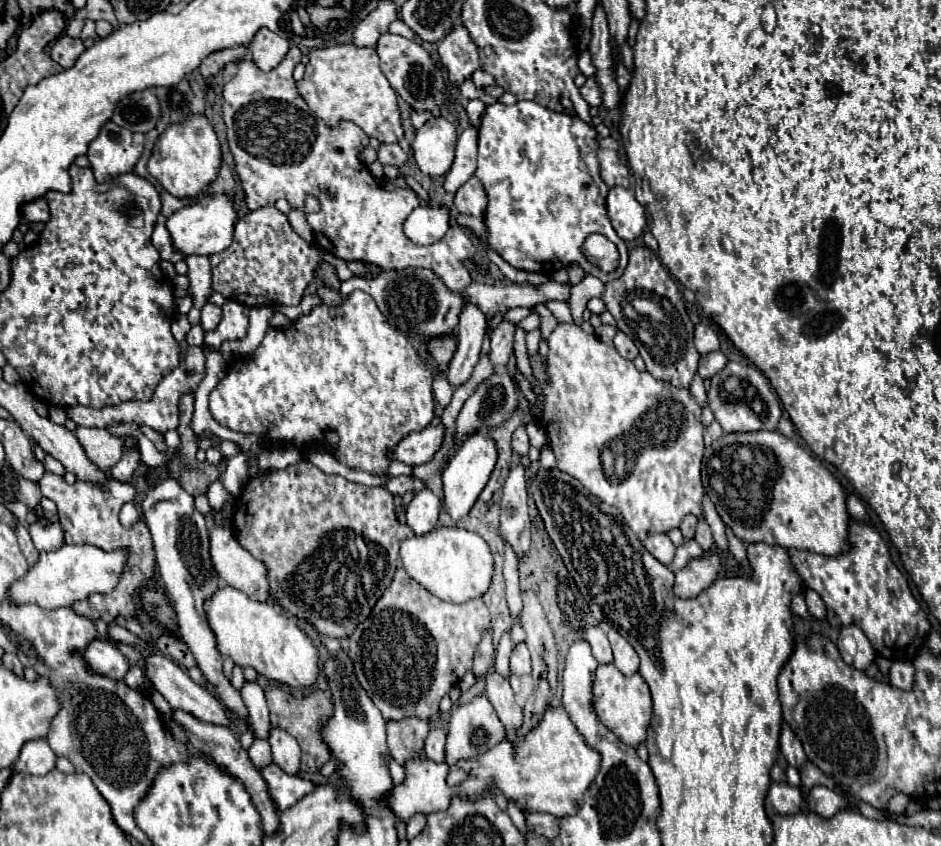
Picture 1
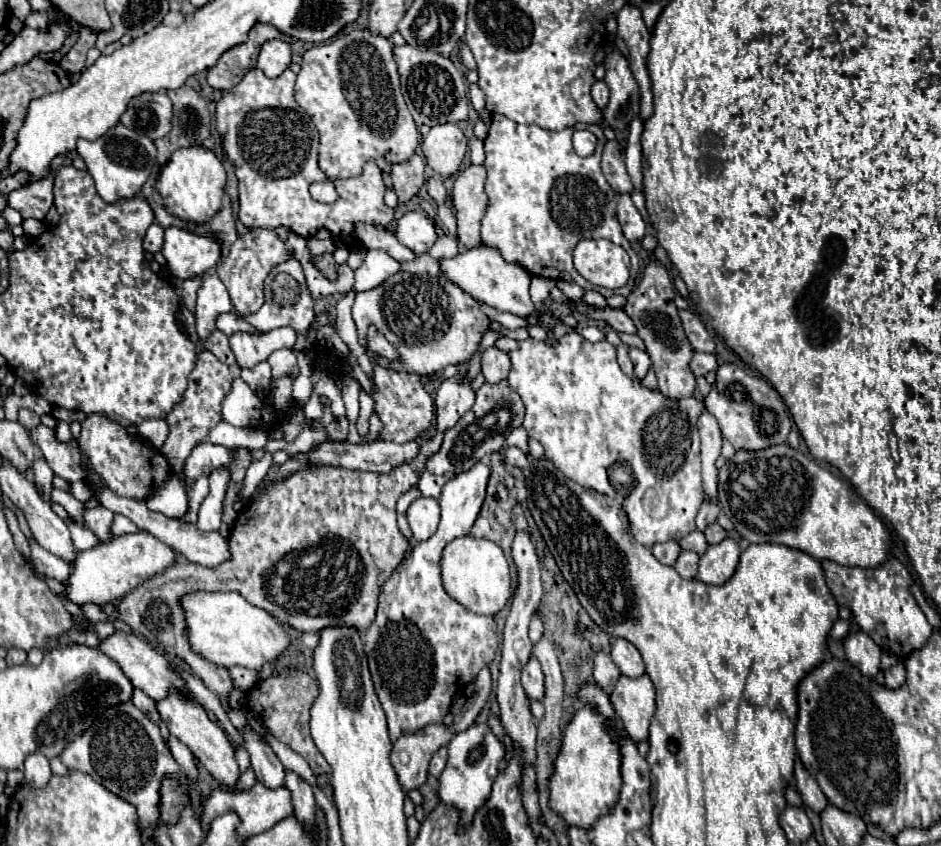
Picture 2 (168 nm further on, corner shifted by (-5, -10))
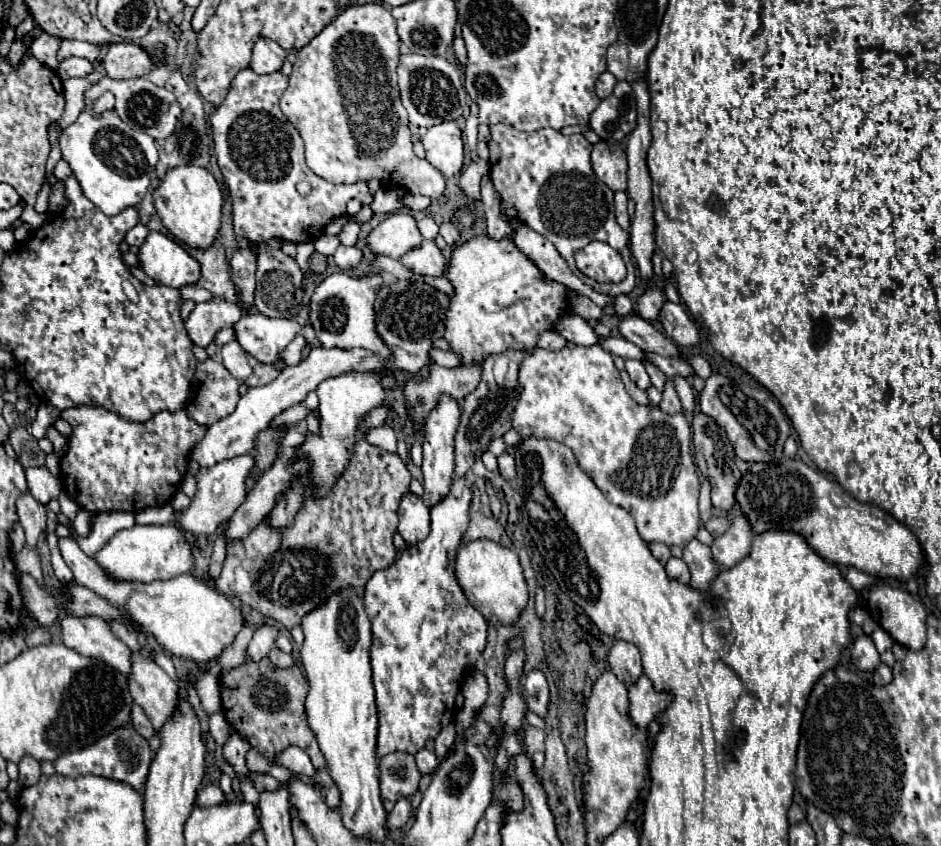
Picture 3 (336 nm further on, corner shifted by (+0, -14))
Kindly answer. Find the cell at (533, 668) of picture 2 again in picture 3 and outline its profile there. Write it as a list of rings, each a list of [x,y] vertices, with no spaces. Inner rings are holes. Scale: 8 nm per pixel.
[[[531,670],[525,676],[525,704],[529,710],[533,710],[537,716],[545,716],[547,714],[547,706],[549,706],[549,684],[547,678],[541,670]]]

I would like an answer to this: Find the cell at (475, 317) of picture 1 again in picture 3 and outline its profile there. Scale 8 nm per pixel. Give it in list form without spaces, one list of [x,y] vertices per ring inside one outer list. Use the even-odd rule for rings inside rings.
[[[441,396],[437,408],[427,416],[425,422],[425,434],[423,434],[423,502],[427,508],[433,508],[439,504],[445,496],[449,496],[451,482],[453,482],[453,468],[455,468],[455,450],[453,450],[453,438],[459,426],[459,406],[453,398]]]

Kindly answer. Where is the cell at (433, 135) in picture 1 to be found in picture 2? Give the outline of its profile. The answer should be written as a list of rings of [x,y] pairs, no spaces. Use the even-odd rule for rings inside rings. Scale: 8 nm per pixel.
[[[440,124],[430,128],[430,132],[422,138],[422,152],[426,156],[428,166],[442,178],[448,178],[458,172],[464,154],[466,154],[466,138],[464,132],[456,124]]]

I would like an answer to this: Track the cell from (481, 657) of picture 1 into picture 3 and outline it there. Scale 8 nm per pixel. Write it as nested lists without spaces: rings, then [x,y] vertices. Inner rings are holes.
[[[393,752],[379,758],[379,784],[381,798],[397,802],[399,798],[413,796],[419,788],[421,774],[415,758],[405,752]]]

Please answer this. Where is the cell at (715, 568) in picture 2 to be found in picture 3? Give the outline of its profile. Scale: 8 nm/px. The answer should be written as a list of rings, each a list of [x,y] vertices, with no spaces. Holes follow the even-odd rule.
[[[737,514],[733,518],[731,528],[723,536],[717,537],[711,545],[711,551],[715,560],[719,562],[721,570],[731,568],[733,564],[741,562],[749,554],[753,536],[755,532],[753,528],[749,528],[749,520]]]

